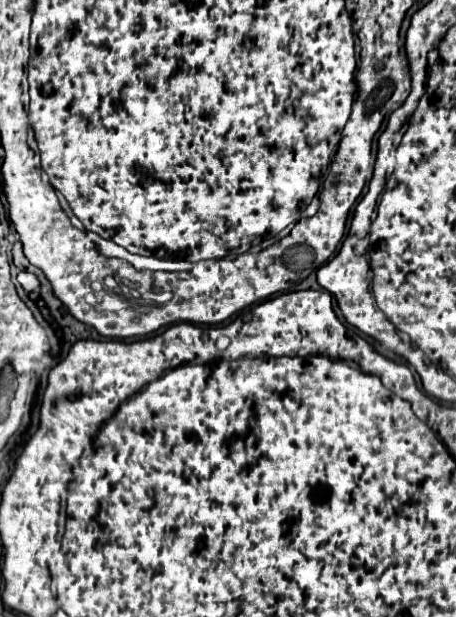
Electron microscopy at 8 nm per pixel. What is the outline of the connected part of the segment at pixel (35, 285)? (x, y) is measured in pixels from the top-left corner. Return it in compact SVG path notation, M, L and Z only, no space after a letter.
M23 271L23 273L19 273L17 281L23 285L23 289L25 289L27 293L29 293L29 291L35 291L35 289L39 289L39 279L37 279L33 273L29 273L29 271Z

